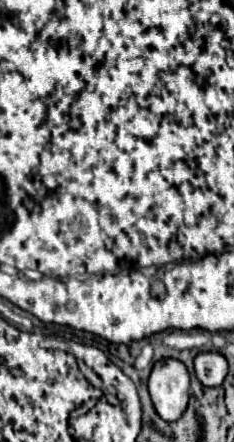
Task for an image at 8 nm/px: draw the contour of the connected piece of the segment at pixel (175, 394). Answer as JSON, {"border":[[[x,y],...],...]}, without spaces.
{"border":[[[175,358],[155,362],[149,376],[149,394],[163,420],[179,420],[189,402],[189,372],[185,364]]]}

